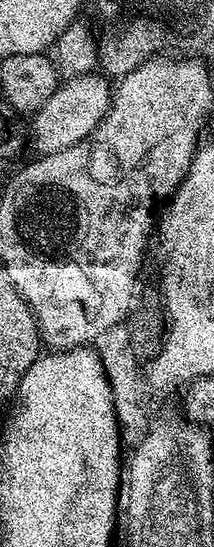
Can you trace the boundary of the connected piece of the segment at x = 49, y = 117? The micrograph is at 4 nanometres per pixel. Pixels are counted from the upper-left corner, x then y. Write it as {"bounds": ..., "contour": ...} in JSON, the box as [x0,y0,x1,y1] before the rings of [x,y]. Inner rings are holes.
{"bounds":[31,71,114,157],"contour":[[[96,71],[59,84],[50,95],[50,99],[43,103],[31,118],[31,148],[33,145],[37,149],[35,152],[45,157],[54,155],[54,151],[66,151],[66,147],[74,147],[74,143],[86,139],[86,135],[90,135],[90,131],[94,131],[98,123],[102,123],[102,119],[108,114],[108,108],[112,105],[114,89],[108,84],[109,78]]]}

